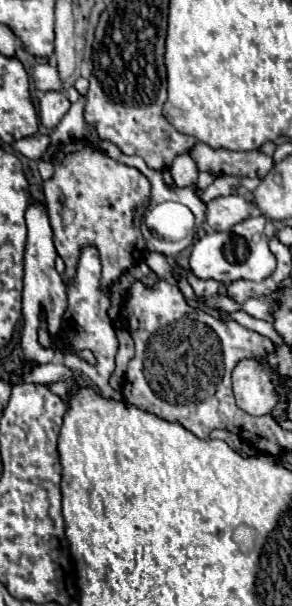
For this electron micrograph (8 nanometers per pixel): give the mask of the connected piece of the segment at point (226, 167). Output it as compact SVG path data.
M198 143L190 157L198 163L200 171L210 171L214 175L246 175L246 177L264 177L272 167L274 159L260 151L230 151L214 149L206 143Z

